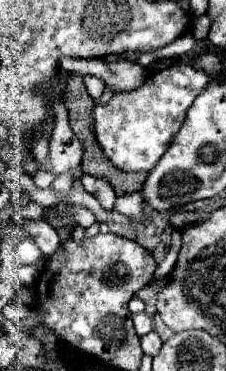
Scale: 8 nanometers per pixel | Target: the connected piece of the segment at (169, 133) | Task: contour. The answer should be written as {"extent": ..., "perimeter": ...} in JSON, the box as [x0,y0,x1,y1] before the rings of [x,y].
{"extent":[94,63,210,173],"perimeter":[[[180,63],[154,73],[134,91],[116,93],[108,103],[94,103],[94,131],[104,155],[118,169],[150,173],[182,127],[190,105],[206,89],[206,83],[210,83],[206,71]]]}

